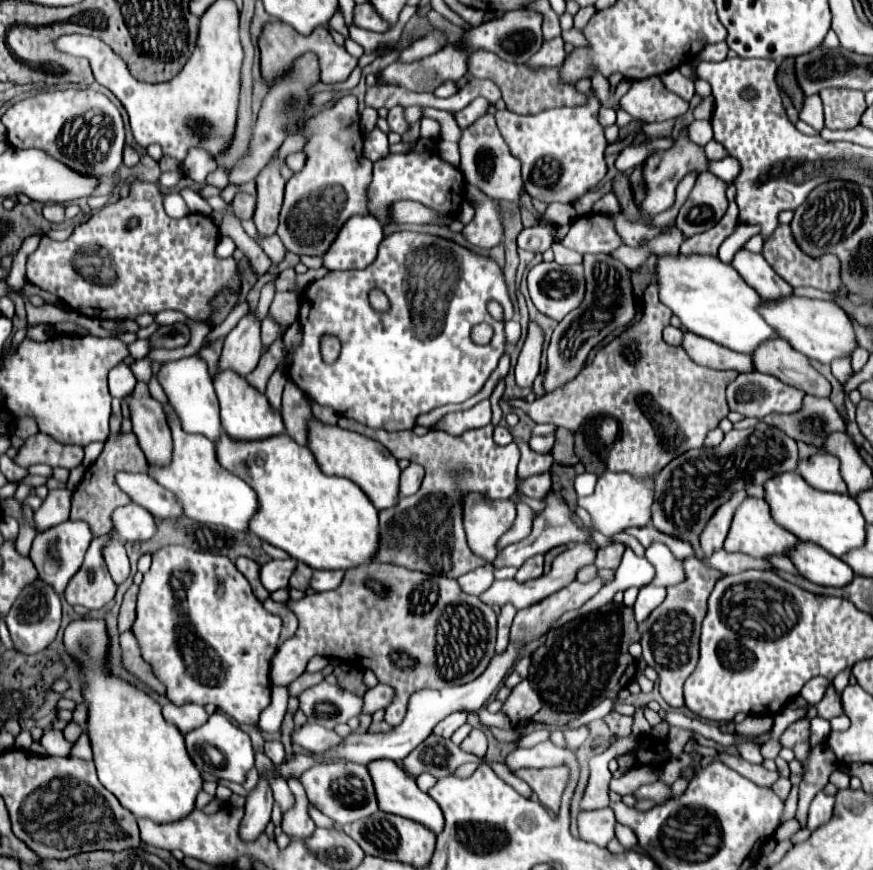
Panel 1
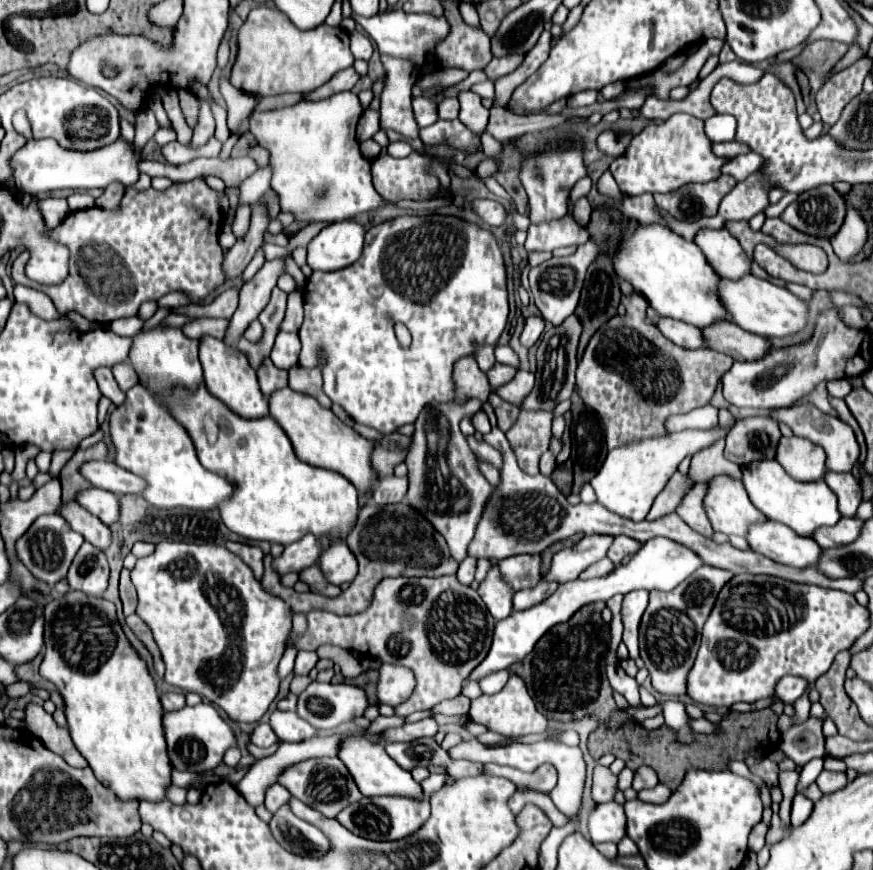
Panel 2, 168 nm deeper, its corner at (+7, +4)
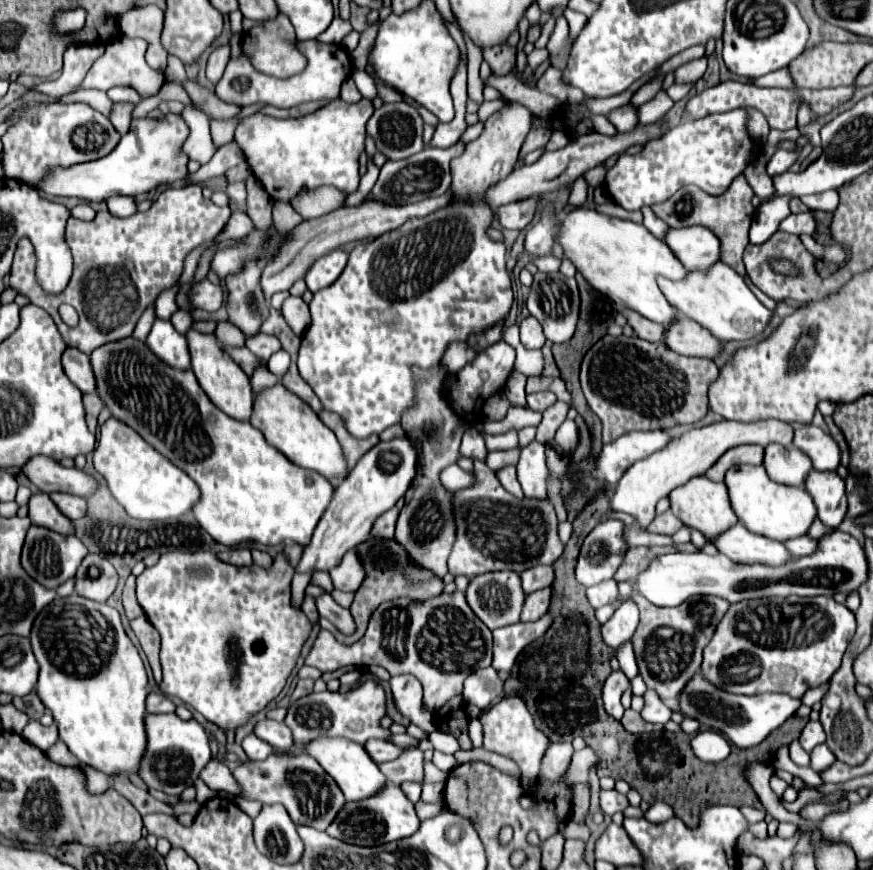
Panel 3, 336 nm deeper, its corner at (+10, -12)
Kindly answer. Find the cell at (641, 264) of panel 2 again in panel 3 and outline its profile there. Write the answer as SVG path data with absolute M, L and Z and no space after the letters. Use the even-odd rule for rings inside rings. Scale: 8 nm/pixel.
M580 206L580 208L574 208L572 212L568 212L556 224L554 238L562 246L564 258L568 258L576 266L576 270L588 280L588 284L594 290L598 290L604 296L608 296L610 300L614 300L618 308L632 308L632 310L640 312L642 316L646 316L648 320L654 320L662 326L668 326L672 322L672 318L678 316L676 310L668 304L668 300L664 300L664 296L660 296L660 288L656 288L656 276L662 274L666 278L680 280L680 276L684 276L686 270L680 264L680 260L676 260L676 256L672 256L672 250L662 240L652 236L642 224L612 218L612 216L600 214L598 210L590 210L590 208Z

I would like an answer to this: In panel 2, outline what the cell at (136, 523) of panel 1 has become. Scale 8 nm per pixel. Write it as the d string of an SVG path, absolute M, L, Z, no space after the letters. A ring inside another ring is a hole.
M91 488L83 492L83 496L79 496L79 504L91 514L95 514L97 518L101 518L103 524L107 526L119 522L121 504L119 504L119 496L115 496L113 492Z

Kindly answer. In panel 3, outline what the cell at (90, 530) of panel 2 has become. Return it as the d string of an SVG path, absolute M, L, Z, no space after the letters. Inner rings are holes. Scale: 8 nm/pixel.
M44 492L30 496L28 518L36 526L44 526L44 528L50 528L50 530L62 532L62 534L74 534L70 520L56 508L56 504L52 504L48 494L44 494Z

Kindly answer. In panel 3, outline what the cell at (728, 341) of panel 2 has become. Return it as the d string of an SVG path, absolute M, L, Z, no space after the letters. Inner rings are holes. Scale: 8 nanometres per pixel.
M678 316L666 326L664 344L682 356L698 356L698 358L714 358L720 352L722 342L710 336L700 324L688 320L686 316Z

